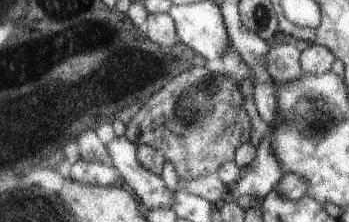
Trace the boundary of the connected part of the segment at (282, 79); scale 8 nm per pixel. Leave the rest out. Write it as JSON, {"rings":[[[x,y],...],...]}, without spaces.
{"rings":[[[276,40],[270,44],[264,55],[264,68],[275,85],[295,81],[301,75],[299,54],[300,51],[291,44]]]}

